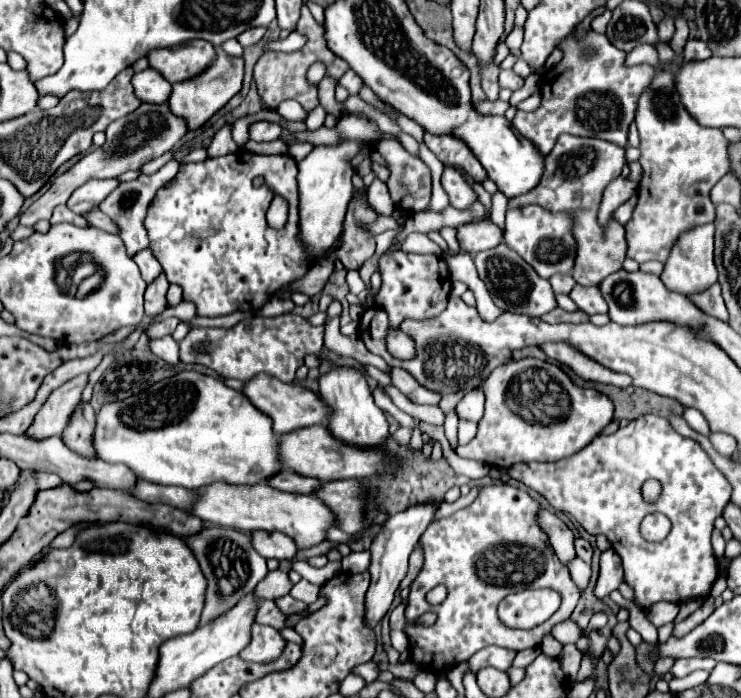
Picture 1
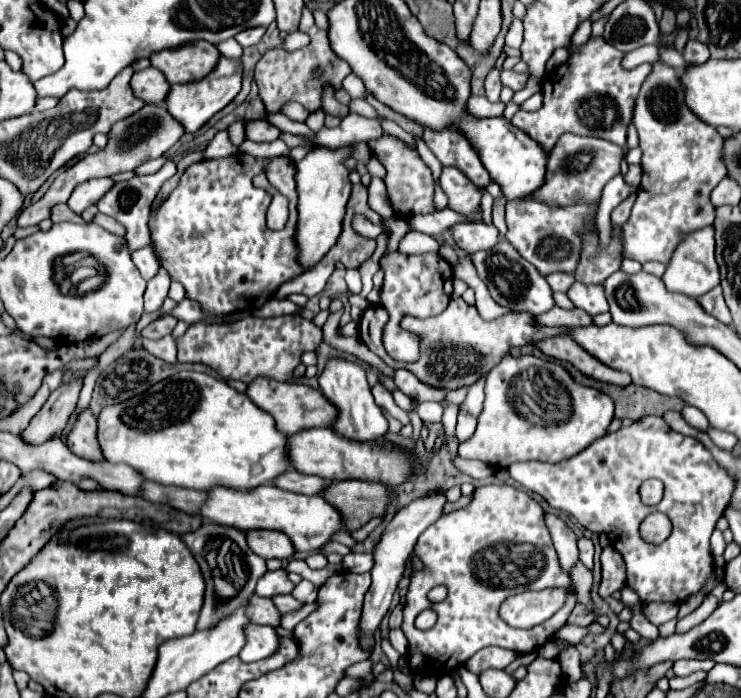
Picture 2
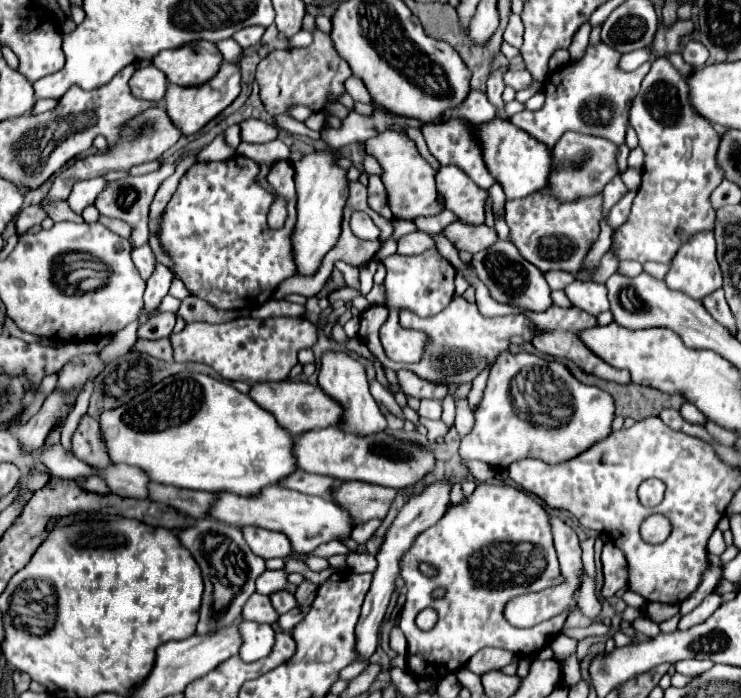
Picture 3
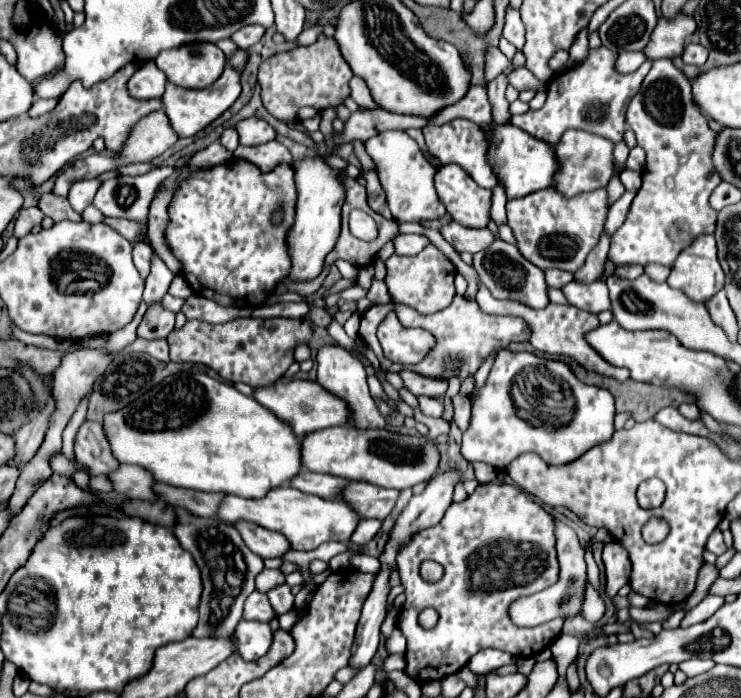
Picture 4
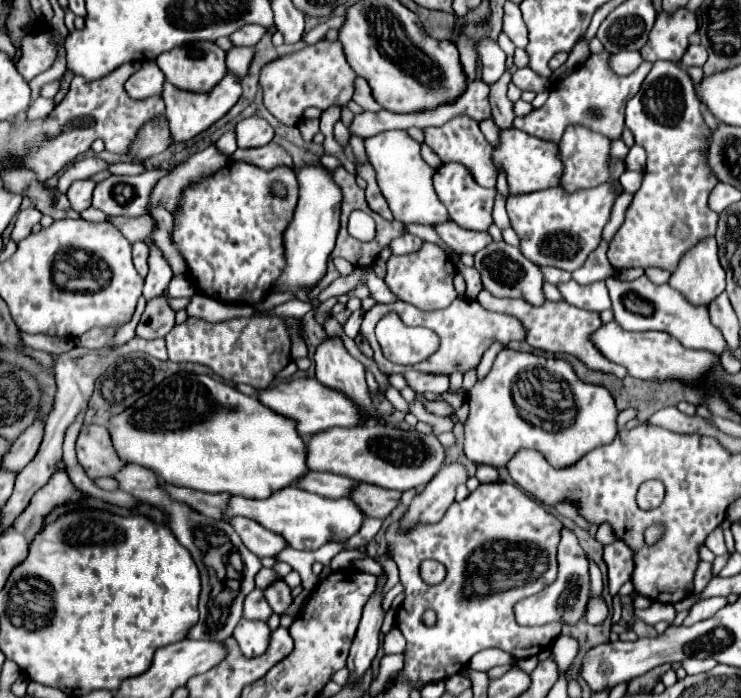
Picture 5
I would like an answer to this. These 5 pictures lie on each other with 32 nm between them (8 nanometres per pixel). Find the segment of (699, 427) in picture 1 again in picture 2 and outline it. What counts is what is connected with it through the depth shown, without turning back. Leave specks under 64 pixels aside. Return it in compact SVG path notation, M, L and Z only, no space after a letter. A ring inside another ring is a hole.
M684 406L682 416L684 416L684 420L686 420L692 428L698 428L700 432L708 432L708 420L706 420L706 416L704 416L698 408L688 408L688 406Z

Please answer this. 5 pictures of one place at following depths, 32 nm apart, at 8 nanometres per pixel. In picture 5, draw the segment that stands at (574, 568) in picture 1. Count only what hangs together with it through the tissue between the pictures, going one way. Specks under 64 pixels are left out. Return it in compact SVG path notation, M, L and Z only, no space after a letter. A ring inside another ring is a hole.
M590 594L590 600L586 604L586 622L588 624L602 624L606 616L608 616L606 602L602 598Z

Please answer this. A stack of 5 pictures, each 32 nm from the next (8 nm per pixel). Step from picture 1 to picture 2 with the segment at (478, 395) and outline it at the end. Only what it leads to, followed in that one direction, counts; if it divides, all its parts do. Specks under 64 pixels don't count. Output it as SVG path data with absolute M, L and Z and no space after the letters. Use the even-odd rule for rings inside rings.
M484 376L468 390L466 400L460 404L460 410L466 412L468 416L478 418L482 412L482 402L484 402Z

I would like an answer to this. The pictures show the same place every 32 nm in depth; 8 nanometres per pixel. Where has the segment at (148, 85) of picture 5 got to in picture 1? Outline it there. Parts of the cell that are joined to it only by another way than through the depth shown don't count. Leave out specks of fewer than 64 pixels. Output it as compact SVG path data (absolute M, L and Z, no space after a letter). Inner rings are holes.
M146 68L138 74L134 74L132 78L132 86L136 96L142 102L152 102L152 104L162 104L170 98L172 92L172 84L168 80L164 80L156 70Z

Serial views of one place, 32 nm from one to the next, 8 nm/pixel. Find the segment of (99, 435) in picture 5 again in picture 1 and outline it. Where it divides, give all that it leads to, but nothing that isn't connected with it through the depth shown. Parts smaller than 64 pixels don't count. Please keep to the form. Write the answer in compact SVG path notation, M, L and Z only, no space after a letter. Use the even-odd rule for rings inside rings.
M80 402L78 408L72 412L68 426L62 432L64 444L82 454L82 456L94 456L92 454L92 428L96 424L96 414L90 406L90 402Z

